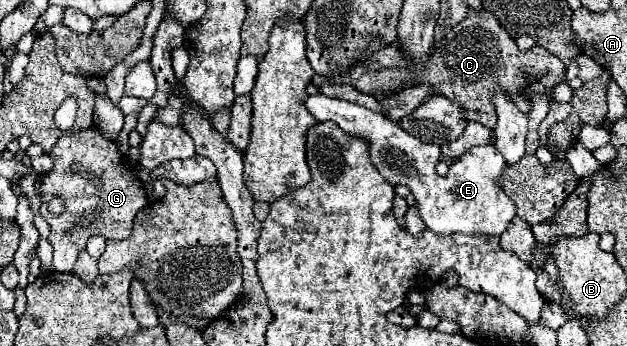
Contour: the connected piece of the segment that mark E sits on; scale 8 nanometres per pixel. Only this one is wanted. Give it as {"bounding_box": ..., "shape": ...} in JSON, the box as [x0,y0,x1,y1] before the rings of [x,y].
{"bounding_box":[305,93,515,237],"shape":[[[321,93],[309,97],[305,105],[317,121],[331,119],[345,133],[353,137],[361,137],[363,141],[369,143],[371,163],[377,167],[379,175],[393,187],[407,185],[411,189],[419,209],[419,217],[423,219],[429,231],[441,237],[453,233],[495,237],[501,235],[511,223],[511,219],[515,217],[515,203],[505,195],[501,187],[501,177],[507,163],[495,145],[471,147],[463,157],[455,159],[447,175],[439,175],[437,173],[437,165],[441,157],[439,145],[423,143],[421,139],[411,137],[395,121],[385,119],[383,115],[365,109],[357,103],[331,99]]]}

